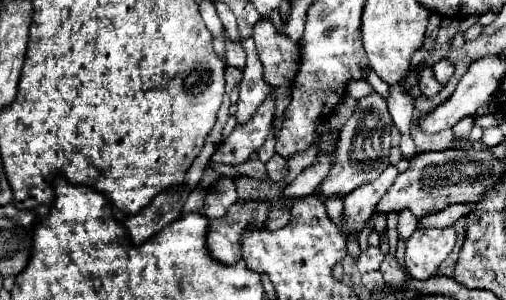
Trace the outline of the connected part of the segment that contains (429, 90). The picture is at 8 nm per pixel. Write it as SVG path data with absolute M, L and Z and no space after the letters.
M421 67L421 69L419 69L419 81L417 81L417 85L419 85L419 89L423 91L423 95L435 95L435 93L439 93L441 87L443 87L441 83L435 81L431 67Z

